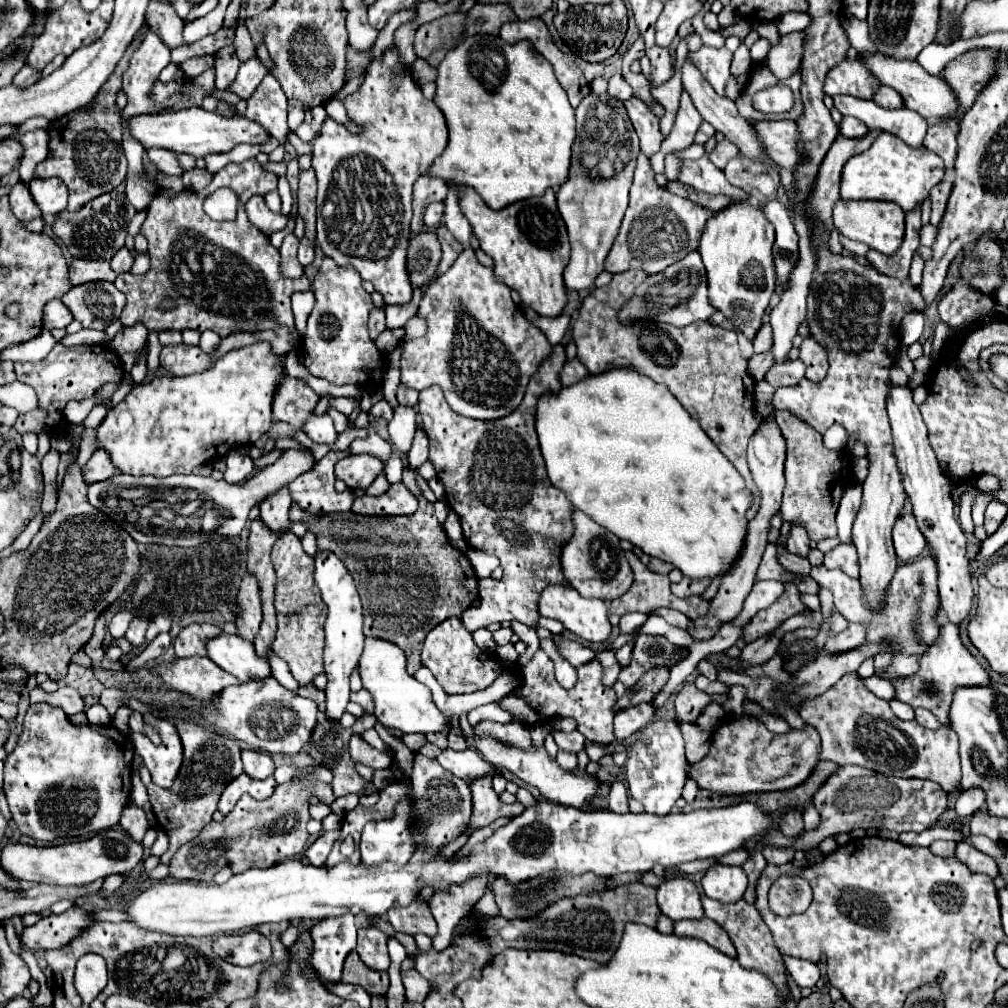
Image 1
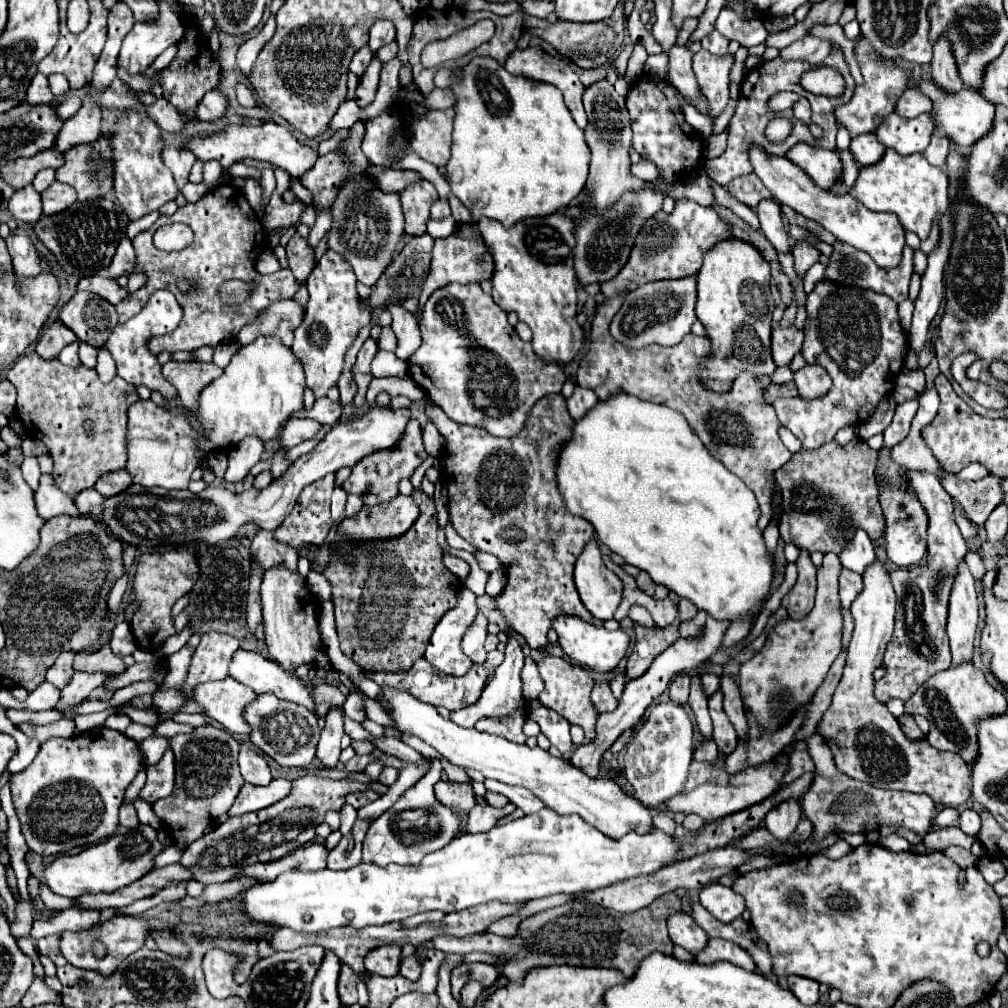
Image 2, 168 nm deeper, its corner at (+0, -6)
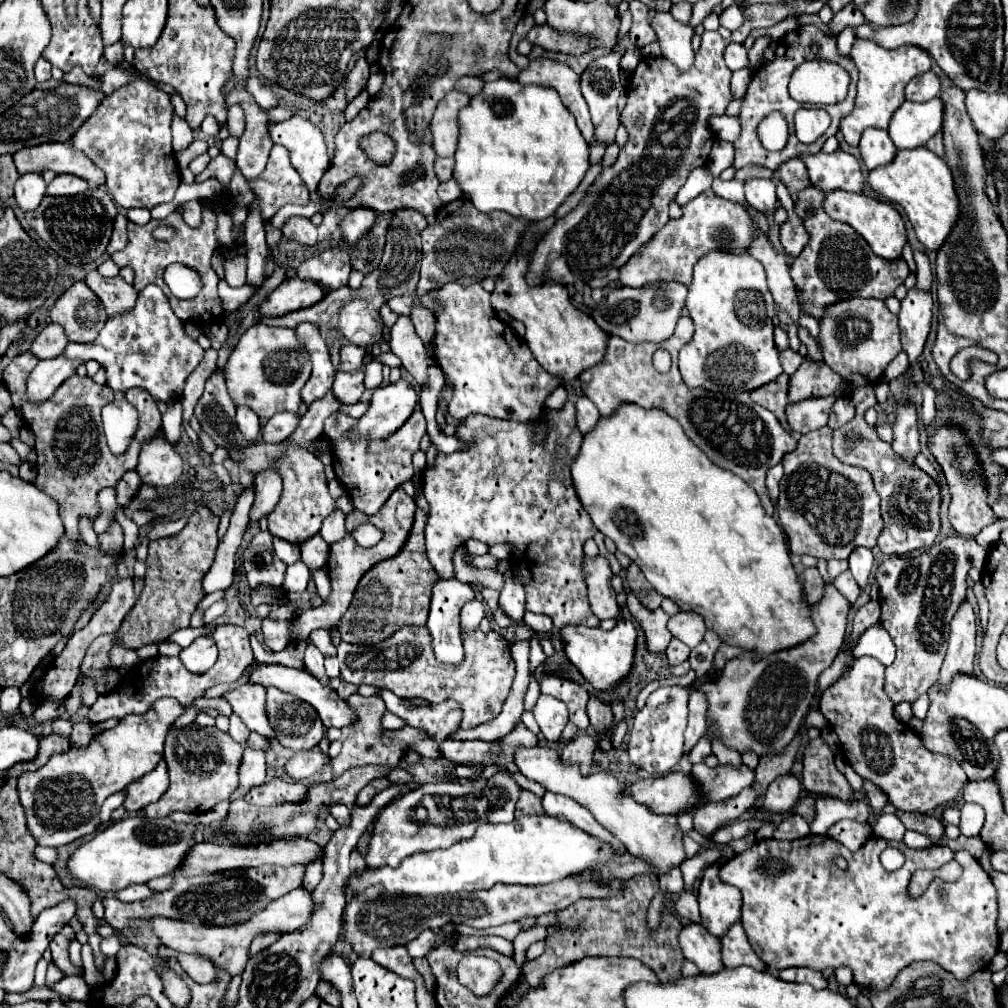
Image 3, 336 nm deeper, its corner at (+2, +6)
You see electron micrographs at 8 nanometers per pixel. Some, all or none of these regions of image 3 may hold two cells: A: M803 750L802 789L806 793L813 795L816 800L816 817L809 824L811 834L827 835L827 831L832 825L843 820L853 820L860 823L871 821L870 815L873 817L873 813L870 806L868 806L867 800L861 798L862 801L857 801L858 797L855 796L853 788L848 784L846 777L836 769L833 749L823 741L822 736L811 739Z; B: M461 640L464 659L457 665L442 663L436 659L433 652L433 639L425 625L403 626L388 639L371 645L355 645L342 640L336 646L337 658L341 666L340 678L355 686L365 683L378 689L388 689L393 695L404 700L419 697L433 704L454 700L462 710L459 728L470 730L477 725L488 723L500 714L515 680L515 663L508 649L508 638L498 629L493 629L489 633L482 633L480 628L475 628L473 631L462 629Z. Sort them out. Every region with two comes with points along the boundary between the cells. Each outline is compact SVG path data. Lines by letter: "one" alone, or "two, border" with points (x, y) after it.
A: two, border (814, 796), (829, 795), (842, 800), (849, 800), (855, 796)
B: one

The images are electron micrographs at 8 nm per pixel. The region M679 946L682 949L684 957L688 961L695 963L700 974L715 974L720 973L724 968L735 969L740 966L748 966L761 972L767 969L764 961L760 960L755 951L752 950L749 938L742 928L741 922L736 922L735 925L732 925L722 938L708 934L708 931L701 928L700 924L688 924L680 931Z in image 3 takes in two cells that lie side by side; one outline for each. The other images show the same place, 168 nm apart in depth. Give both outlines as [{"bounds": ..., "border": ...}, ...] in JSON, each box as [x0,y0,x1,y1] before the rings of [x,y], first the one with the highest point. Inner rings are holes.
[{"bounds":[721,922,767,972],"border":[[[741,922],[732,925],[721,938],[721,960],[724,968],[728,969],[735,969],[740,966],[748,966],[761,972],[767,969],[764,961],[760,960],[755,951],[752,950]]]},{"bounds":[679,923,724,974],"border":[[[691,923],[681,929],[679,946],[684,957],[695,963],[700,974],[720,973],[724,969],[721,960],[721,938],[708,934],[700,924]]]}]

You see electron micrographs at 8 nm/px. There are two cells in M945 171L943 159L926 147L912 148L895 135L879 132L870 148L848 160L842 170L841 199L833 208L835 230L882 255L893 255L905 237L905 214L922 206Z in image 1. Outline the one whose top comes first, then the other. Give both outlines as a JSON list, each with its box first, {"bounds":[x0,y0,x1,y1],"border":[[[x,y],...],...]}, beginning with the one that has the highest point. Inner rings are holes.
[{"bounds":[840,132,945,214],"border":[[[879,132],[869,149],[846,162],[840,194],[844,200],[891,201],[909,214],[920,208],[933,187],[943,181],[945,171],[943,159],[926,147],[912,148],[895,135]]]},{"bounds":[833,199,905,255],"border":[[[838,199],[834,203],[833,222],[839,234],[866,244],[869,249],[879,251],[882,255],[893,255],[905,237],[905,213],[891,201]]]}]

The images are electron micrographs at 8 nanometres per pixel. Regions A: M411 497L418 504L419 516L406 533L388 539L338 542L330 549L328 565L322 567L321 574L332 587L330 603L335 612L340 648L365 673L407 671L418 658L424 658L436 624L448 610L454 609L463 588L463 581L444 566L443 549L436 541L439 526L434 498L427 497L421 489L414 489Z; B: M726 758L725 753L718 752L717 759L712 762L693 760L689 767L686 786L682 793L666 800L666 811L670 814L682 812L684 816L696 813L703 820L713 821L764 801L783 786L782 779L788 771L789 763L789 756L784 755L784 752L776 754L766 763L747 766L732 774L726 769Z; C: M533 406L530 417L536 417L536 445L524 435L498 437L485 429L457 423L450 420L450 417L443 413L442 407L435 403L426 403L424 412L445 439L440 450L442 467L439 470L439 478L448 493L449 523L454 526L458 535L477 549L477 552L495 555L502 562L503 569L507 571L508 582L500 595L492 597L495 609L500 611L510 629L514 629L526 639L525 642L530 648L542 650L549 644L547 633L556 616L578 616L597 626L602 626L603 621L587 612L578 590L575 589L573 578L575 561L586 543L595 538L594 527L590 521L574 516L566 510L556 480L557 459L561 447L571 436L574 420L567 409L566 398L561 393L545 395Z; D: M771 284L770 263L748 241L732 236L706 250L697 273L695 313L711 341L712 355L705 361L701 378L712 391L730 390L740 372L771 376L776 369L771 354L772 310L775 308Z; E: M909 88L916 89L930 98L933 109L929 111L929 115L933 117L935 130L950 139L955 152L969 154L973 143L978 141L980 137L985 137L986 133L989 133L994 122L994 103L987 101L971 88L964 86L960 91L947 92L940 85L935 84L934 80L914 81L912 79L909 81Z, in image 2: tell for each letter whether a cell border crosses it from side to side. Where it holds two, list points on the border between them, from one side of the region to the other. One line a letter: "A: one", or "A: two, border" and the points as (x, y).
A: one
B: one
C: one
D: one
E: one

